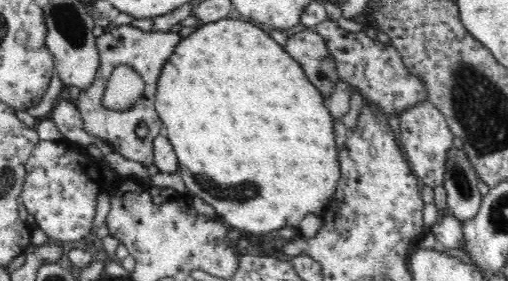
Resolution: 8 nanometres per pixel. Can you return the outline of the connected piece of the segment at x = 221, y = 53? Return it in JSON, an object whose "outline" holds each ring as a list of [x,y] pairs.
{"outline":[[[221,18],[217,22],[203,23],[198,26],[194,33],[187,38],[182,38],[182,42],[173,50],[171,58],[165,62],[157,80],[157,92],[153,101],[163,124],[163,133],[171,141],[178,158],[177,174],[183,179],[189,195],[198,196],[207,204],[211,204],[223,223],[244,229],[245,232],[255,236],[266,237],[273,235],[273,232],[279,228],[297,230],[301,220],[307,214],[320,215],[328,208],[337,190],[337,182],[341,179],[341,165],[337,156],[340,142],[336,139],[338,128],[331,113],[323,105],[322,94],[307,78],[301,65],[257,25],[241,18]]]}

